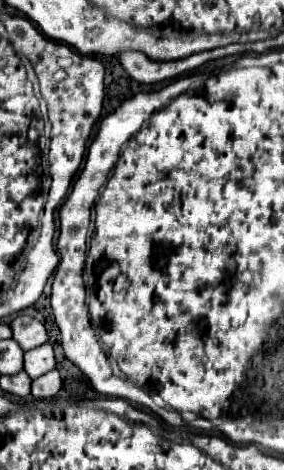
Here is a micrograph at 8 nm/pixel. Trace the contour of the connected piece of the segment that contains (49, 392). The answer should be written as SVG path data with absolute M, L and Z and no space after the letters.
M54 369L32 381L32 395L36 399L48 399L54 397L60 391L60 387L62 387L62 379L60 373Z

